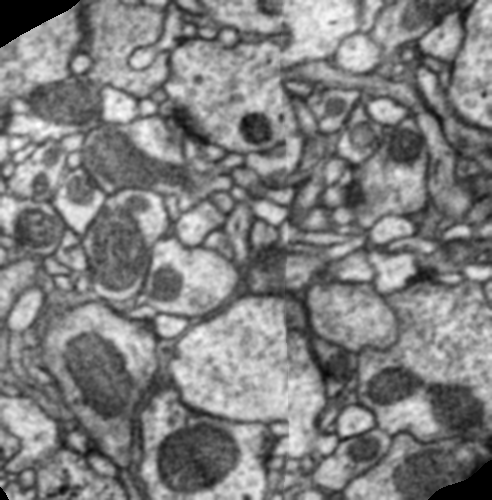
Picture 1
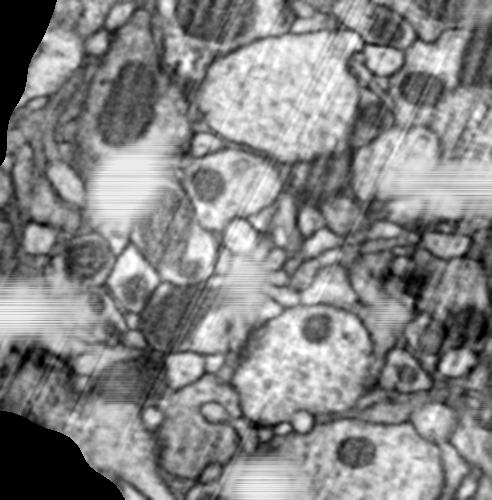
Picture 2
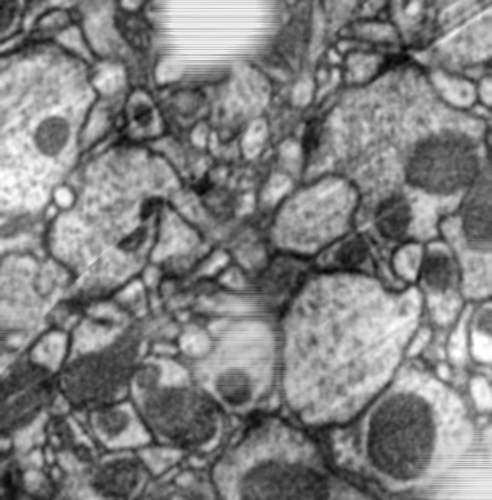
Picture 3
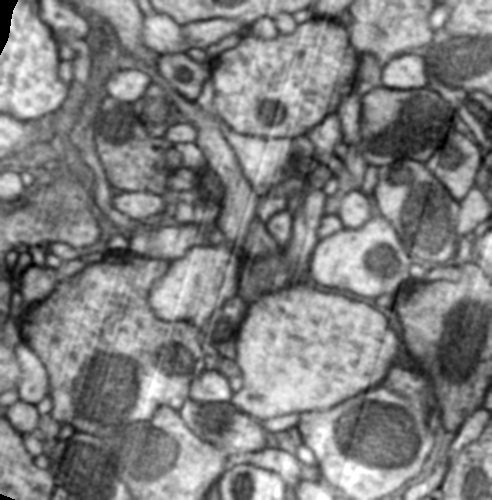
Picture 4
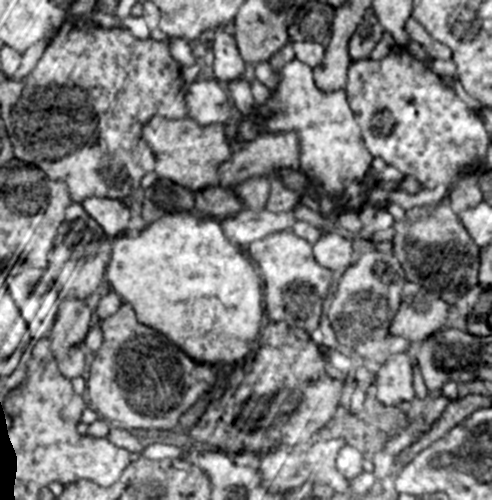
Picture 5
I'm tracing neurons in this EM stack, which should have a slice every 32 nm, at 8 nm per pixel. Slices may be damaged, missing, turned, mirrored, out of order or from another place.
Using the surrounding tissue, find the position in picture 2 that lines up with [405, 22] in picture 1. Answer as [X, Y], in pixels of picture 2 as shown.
[488, 448]

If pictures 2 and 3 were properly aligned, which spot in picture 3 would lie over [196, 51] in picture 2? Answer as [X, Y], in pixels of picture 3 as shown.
[354, 441]

